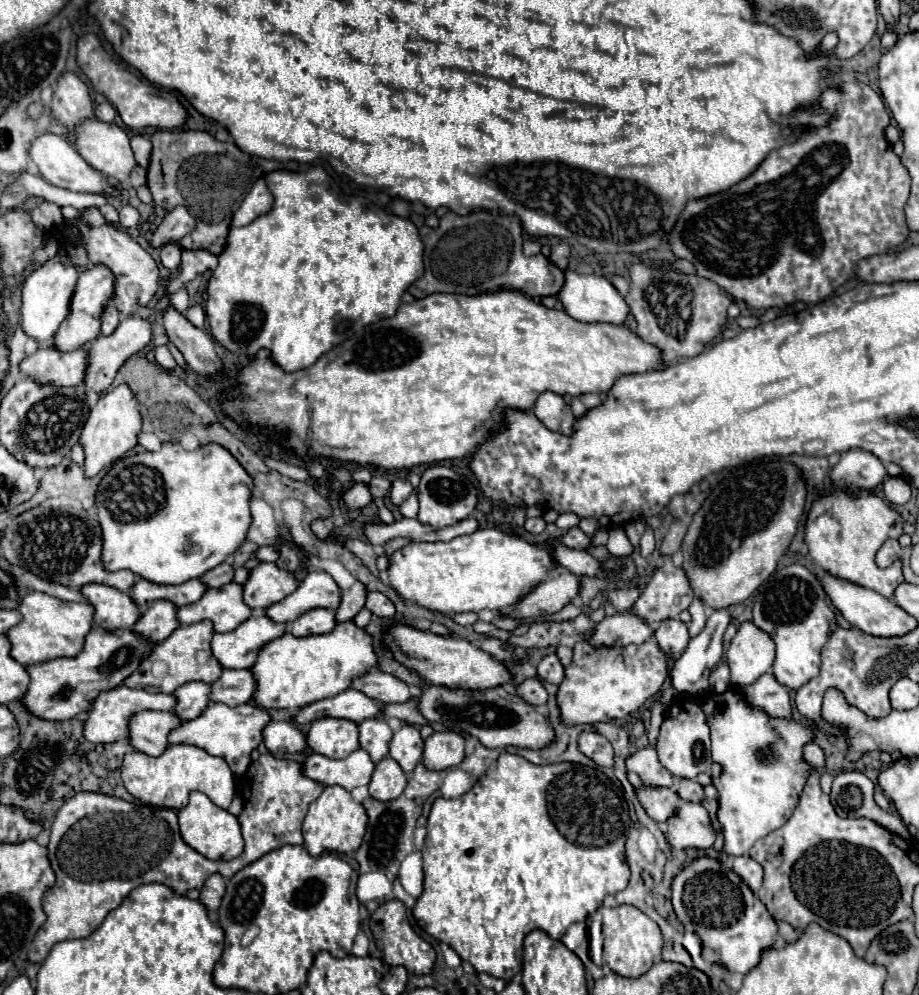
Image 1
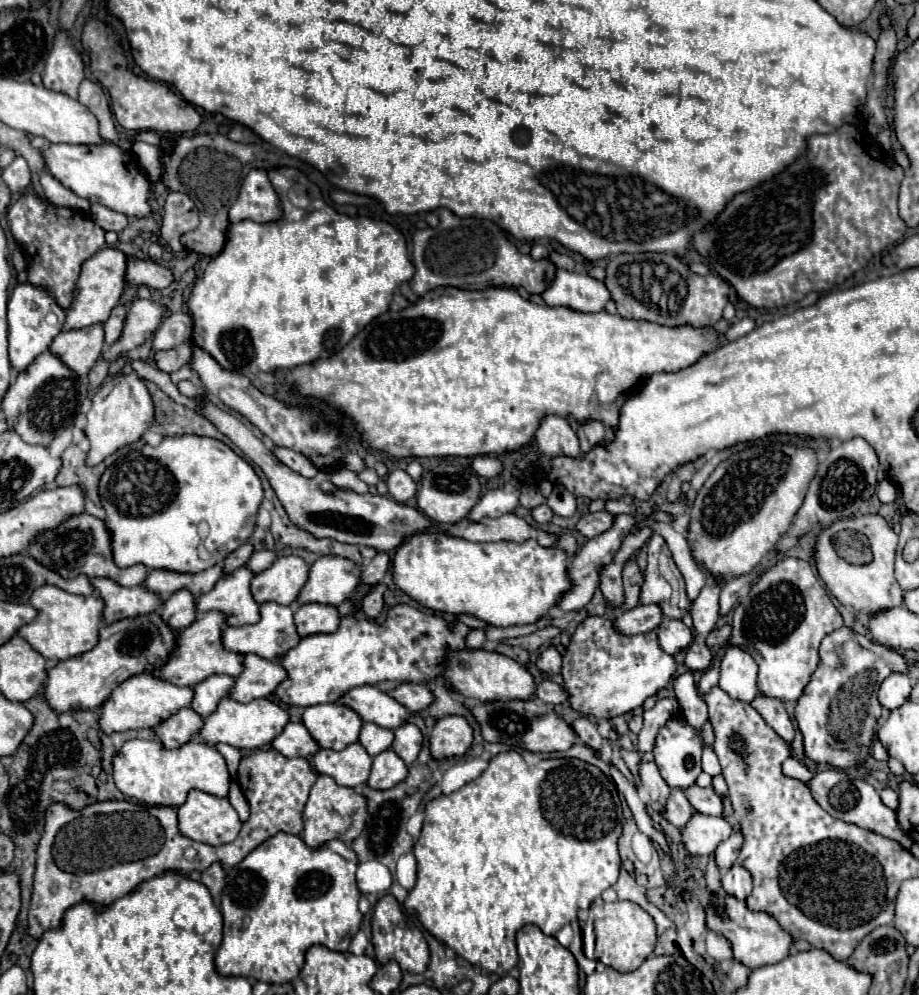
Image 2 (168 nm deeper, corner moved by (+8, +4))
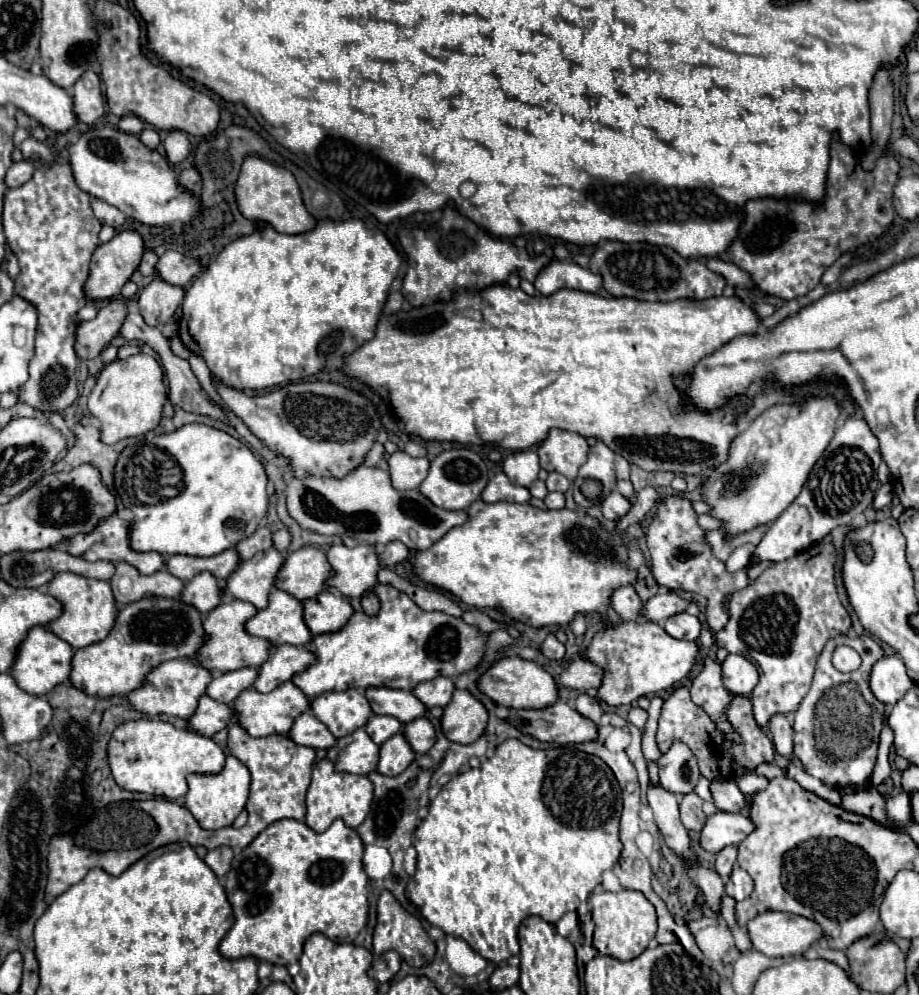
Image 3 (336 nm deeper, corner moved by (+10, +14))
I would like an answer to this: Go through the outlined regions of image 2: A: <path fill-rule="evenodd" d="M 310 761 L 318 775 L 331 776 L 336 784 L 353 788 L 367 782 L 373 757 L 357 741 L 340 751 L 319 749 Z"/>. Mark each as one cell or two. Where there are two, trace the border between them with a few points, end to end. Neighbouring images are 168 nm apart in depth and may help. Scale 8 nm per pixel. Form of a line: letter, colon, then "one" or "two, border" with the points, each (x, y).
A: one

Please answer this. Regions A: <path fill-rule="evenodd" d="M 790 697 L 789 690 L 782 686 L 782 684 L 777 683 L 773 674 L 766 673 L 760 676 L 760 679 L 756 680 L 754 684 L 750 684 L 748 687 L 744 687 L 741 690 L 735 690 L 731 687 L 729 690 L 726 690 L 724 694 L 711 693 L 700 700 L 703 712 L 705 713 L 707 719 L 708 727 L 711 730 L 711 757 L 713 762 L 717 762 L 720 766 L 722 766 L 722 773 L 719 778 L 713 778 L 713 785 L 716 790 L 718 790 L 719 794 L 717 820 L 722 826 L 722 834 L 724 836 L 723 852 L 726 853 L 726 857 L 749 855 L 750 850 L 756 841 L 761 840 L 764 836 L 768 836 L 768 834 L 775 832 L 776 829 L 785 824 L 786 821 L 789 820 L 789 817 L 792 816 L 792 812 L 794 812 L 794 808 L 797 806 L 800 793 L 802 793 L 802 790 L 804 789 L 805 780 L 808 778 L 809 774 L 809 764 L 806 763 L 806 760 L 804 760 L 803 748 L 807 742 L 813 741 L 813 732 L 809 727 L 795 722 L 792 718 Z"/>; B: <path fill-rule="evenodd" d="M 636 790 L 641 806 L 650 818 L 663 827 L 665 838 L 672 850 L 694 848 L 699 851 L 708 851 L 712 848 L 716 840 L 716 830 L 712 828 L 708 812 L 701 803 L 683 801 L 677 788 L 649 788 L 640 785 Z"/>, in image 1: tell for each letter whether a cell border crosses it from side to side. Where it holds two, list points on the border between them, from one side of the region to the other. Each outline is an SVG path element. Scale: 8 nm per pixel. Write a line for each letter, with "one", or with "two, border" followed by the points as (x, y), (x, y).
A: two, border (740, 690), (742, 696), (752, 706), (757, 707), (766, 715), (772, 718), (793, 719)
B: two, border (682, 800), (678, 812), (663, 827)

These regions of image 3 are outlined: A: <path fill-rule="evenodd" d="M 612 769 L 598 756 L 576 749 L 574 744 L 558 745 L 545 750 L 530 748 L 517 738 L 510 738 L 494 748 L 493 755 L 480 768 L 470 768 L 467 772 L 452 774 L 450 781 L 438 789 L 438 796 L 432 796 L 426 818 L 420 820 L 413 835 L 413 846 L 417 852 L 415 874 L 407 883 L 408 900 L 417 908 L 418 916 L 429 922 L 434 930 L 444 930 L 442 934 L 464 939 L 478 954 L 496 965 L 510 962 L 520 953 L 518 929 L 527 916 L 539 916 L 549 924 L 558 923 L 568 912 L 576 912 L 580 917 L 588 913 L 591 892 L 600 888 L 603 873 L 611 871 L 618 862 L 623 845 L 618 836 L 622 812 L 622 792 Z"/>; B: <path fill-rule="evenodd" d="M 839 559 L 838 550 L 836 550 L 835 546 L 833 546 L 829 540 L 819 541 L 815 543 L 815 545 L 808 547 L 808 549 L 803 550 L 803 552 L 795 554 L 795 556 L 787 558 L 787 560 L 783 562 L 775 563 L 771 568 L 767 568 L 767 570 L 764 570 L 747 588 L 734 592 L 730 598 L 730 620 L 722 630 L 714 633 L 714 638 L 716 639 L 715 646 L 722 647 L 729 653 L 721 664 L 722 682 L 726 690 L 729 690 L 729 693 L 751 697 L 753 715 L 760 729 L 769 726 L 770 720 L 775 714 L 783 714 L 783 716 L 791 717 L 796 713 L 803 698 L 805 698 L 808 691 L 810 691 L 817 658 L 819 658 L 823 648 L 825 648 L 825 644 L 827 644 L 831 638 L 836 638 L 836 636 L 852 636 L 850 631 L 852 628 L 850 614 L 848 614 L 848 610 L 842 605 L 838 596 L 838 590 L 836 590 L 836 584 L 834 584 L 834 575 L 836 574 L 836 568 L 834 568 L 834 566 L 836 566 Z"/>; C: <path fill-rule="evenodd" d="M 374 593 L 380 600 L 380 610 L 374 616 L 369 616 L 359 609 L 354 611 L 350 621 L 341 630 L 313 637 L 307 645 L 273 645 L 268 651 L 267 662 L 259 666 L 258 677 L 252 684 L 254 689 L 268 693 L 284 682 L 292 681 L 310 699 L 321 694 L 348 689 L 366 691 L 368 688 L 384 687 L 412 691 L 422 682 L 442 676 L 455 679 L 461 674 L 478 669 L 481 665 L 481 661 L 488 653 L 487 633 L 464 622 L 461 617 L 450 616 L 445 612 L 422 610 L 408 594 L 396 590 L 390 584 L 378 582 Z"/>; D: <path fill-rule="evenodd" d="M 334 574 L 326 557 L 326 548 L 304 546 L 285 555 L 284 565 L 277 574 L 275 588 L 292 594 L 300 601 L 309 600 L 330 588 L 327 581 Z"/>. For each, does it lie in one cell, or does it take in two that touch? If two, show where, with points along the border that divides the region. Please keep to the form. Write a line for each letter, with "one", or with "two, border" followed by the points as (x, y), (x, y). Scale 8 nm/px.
A: one
B: two, border (729, 654), (743, 655), (755, 667), (758, 681), (750, 695)
C: two, border (307, 645), (306, 647), (315, 657), (315, 661), (290, 680)
D: one

